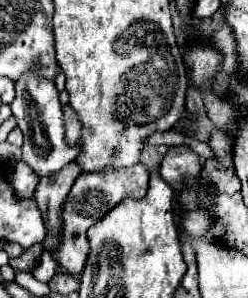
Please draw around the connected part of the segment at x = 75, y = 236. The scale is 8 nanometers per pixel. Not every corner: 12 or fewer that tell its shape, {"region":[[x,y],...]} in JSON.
{"region":[[144,165],[82,173],[52,259],[80,275],[86,231],[120,199],[144,197]]}

